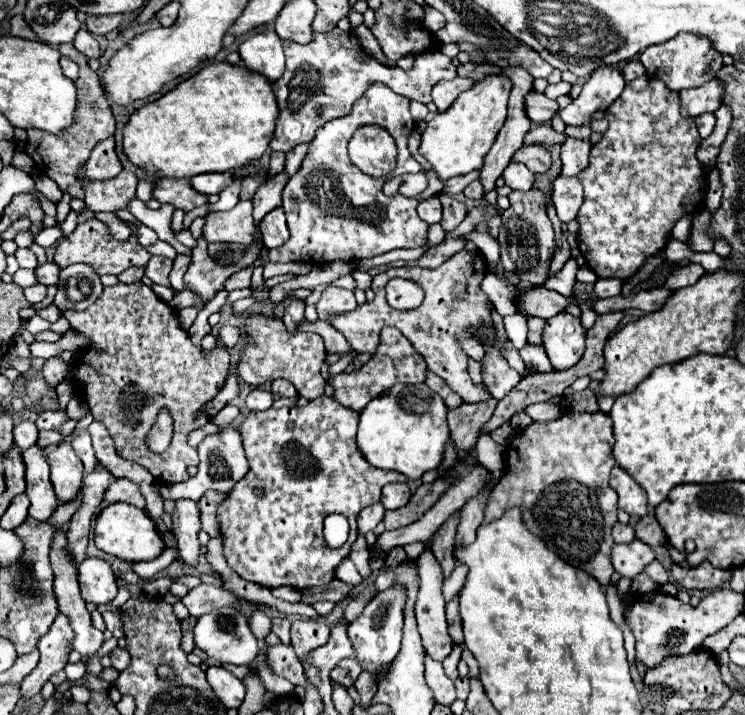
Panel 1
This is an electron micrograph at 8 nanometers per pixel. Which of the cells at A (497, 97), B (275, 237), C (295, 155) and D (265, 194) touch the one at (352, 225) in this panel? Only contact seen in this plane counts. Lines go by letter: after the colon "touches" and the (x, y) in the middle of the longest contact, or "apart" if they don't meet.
A: touches (436, 174)
B: touches (287, 228)
C: touches (301, 161)
D: touches (283, 189)

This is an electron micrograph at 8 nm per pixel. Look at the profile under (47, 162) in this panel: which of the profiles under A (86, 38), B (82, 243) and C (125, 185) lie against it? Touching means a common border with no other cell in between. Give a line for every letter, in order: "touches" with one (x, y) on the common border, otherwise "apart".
A: touches (79, 51)
B: apart
C: touches (81, 183)

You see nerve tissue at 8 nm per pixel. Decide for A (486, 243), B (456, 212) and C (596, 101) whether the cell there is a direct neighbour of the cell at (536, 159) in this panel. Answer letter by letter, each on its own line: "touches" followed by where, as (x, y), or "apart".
A: apart
B: apart
C: apart

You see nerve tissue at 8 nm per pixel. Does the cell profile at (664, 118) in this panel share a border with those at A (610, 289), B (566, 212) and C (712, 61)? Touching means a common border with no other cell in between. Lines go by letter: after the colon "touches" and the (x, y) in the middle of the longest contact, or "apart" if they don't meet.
A: touches (612, 277)
B: touches (582, 195)
C: touches (663, 82)

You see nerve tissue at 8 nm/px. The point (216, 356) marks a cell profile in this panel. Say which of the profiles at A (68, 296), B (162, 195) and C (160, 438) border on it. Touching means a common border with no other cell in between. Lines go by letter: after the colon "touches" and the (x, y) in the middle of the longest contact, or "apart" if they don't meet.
A: touches (88, 306)
B: apart
C: touches (154, 425)

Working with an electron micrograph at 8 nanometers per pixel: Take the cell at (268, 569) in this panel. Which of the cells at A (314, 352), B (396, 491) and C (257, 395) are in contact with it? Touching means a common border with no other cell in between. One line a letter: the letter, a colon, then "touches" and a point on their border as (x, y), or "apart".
A: touches (316, 396)
B: touches (388, 484)
C: touches (261, 410)

